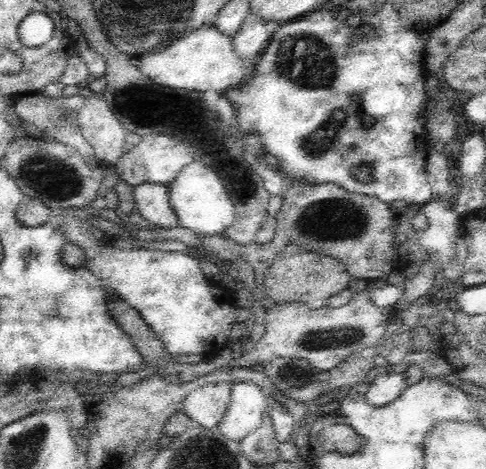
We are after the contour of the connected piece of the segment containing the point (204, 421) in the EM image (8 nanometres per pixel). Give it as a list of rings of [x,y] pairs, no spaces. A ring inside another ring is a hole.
[[[230,381],[209,382],[199,386],[186,396],[181,411],[203,428],[217,428],[230,403],[232,386]]]

